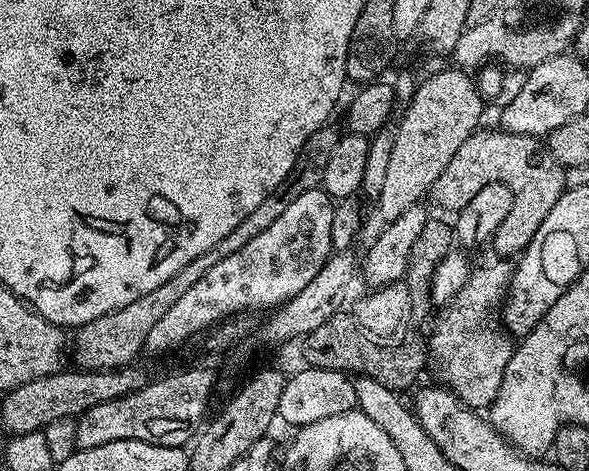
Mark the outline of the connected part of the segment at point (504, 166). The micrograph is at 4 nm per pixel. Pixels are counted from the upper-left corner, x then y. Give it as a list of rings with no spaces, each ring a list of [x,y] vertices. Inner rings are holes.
[[[478,129],[456,150],[444,171],[429,188],[428,195],[444,210],[458,213],[473,201],[480,189],[493,183],[503,183],[514,191],[514,204],[526,211],[522,219],[530,219],[530,215],[534,215],[534,219],[544,221],[544,217],[552,213],[552,205],[556,205],[566,190],[568,180],[562,164],[554,160],[549,150],[542,148],[541,151],[538,143],[539,140],[532,135],[517,135],[501,129]]]

